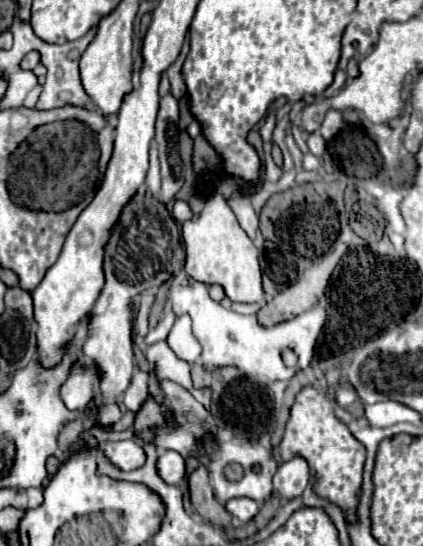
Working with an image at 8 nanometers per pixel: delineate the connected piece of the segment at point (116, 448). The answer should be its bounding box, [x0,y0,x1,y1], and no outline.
[99,439,145,471]

